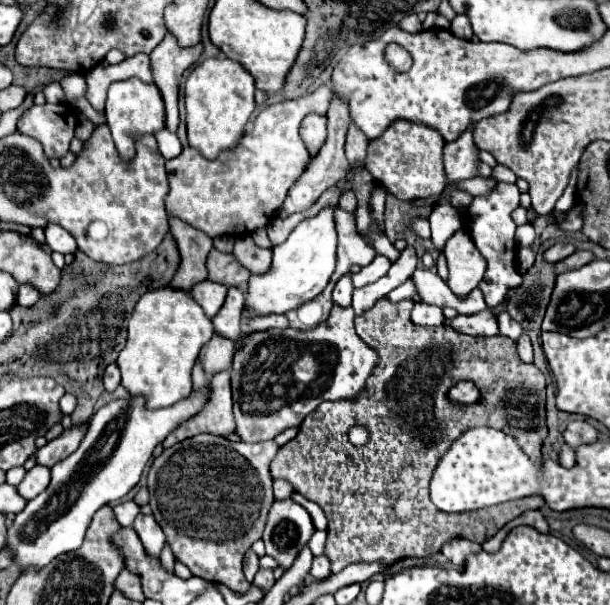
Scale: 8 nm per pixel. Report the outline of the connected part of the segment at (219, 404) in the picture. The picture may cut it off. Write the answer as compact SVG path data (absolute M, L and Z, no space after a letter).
M222 371L212 379L212 397L210 403L188 423L180 425L174 433L166 437L162 443L164 449L172 447L174 443L180 443L182 439L200 435L200 433L212 433L226 437L234 433L234 417L232 417L232 395L230 395L230 371Z

